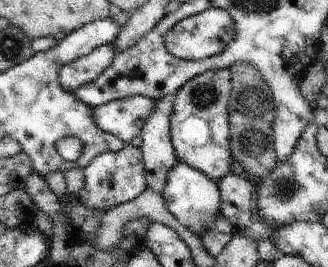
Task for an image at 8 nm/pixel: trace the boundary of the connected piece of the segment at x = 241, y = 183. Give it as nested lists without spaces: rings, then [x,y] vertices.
[[[233,171],[223,176],[217,183],[220,189],[220,213],[234,227],[244,230],[251,221],[251,203],[256,195],[256,181],[247,179],[243,173]]]

